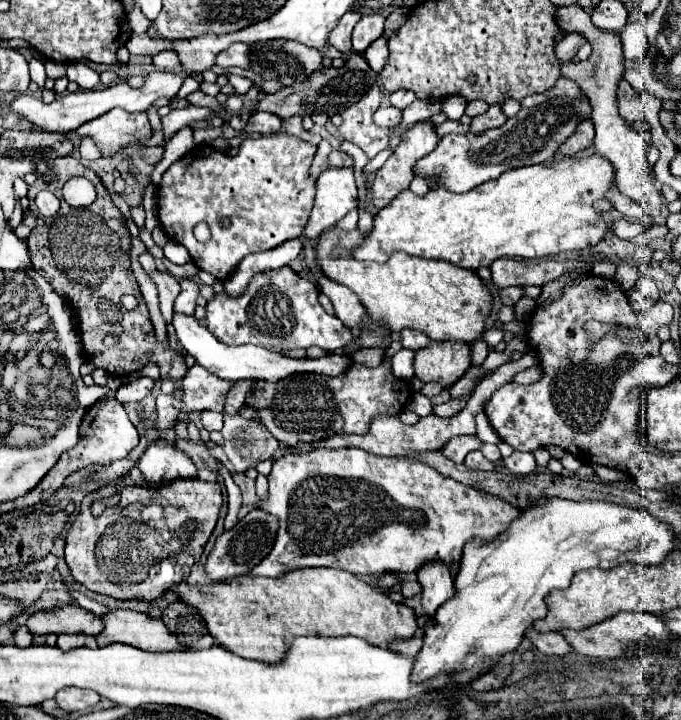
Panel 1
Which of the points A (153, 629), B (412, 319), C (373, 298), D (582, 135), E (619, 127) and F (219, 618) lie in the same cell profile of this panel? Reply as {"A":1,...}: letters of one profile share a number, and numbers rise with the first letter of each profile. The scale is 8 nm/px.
{"A":1,"B":2,"C":2,"D":3,"E":4,"F":5}

